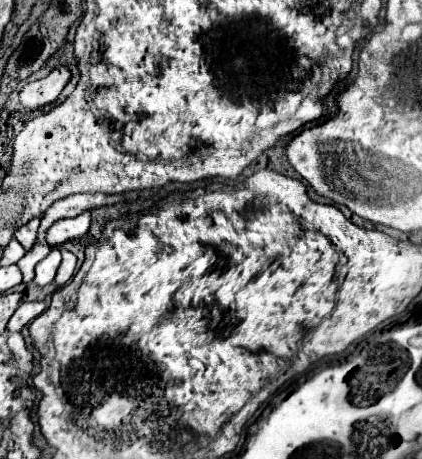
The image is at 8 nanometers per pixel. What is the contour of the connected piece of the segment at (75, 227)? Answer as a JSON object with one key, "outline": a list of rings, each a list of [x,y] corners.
{"outline":[[[85,211],[73,219],[61,219],[49,227],[47,243],[51,247],[57,247],[69,239],[79,239],[89,231],[89,223],[91,223],[91,211]]]}

